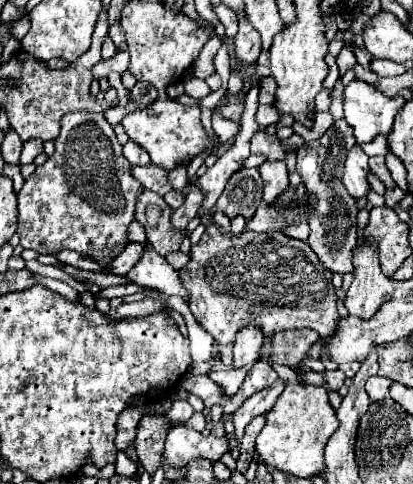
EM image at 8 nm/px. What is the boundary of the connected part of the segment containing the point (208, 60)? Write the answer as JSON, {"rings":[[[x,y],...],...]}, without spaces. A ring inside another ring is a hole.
{"rings":[[[213,34],[213,38],[211,38],[205,46],[207,46],[207,48],[201,50],[199,58],[197,58],[195,64],[193,64],[193,74],[195,74],[197,78],[201,78],[201,80],[207,80],[211,74],[215,74],[213,56],[215,56],[215,52],[219,50],[219,38],[217,38],[217,34]]]}

